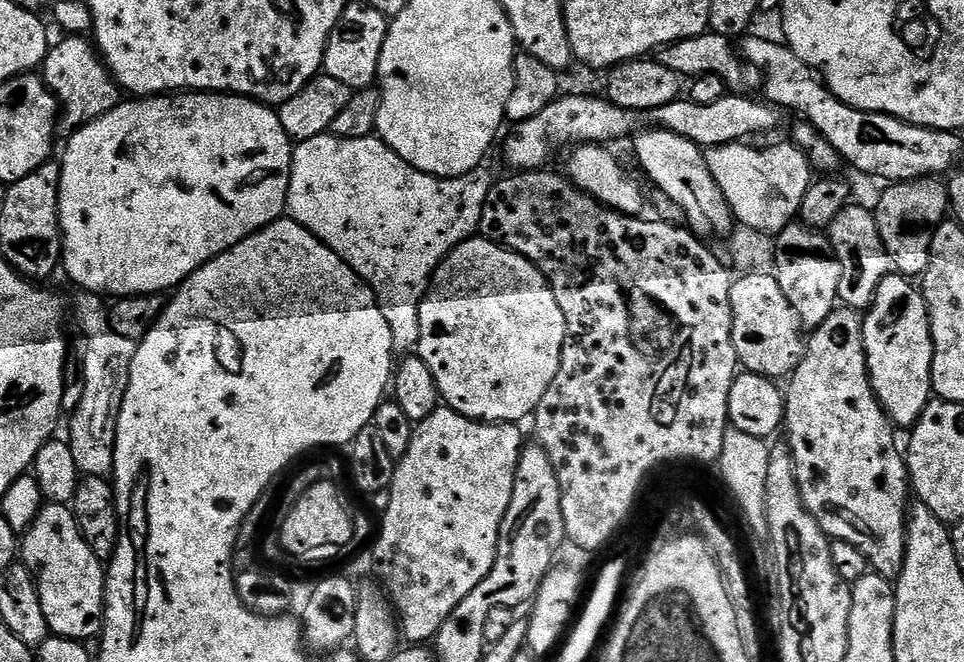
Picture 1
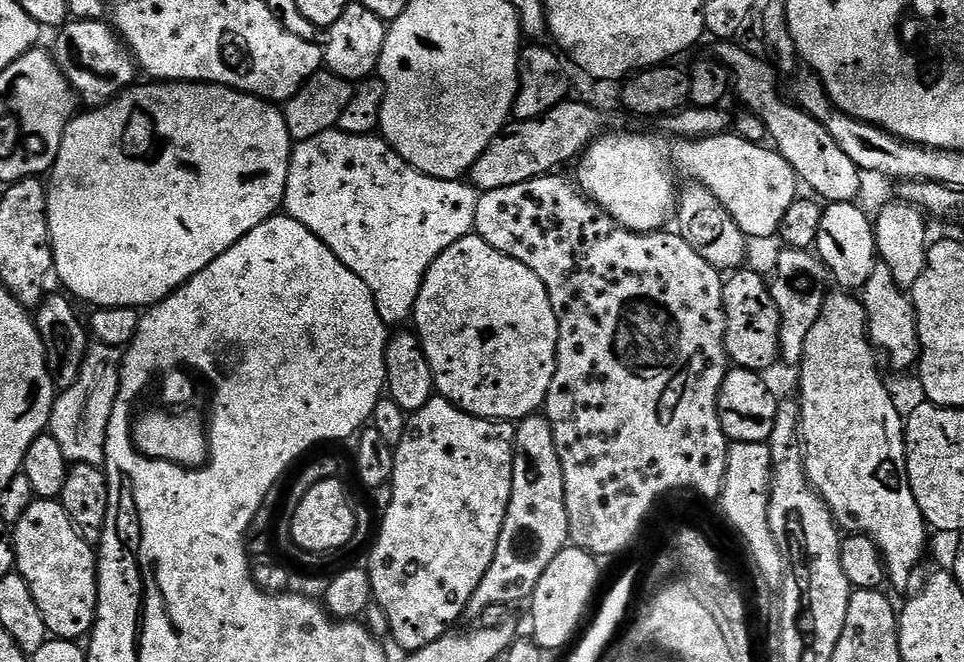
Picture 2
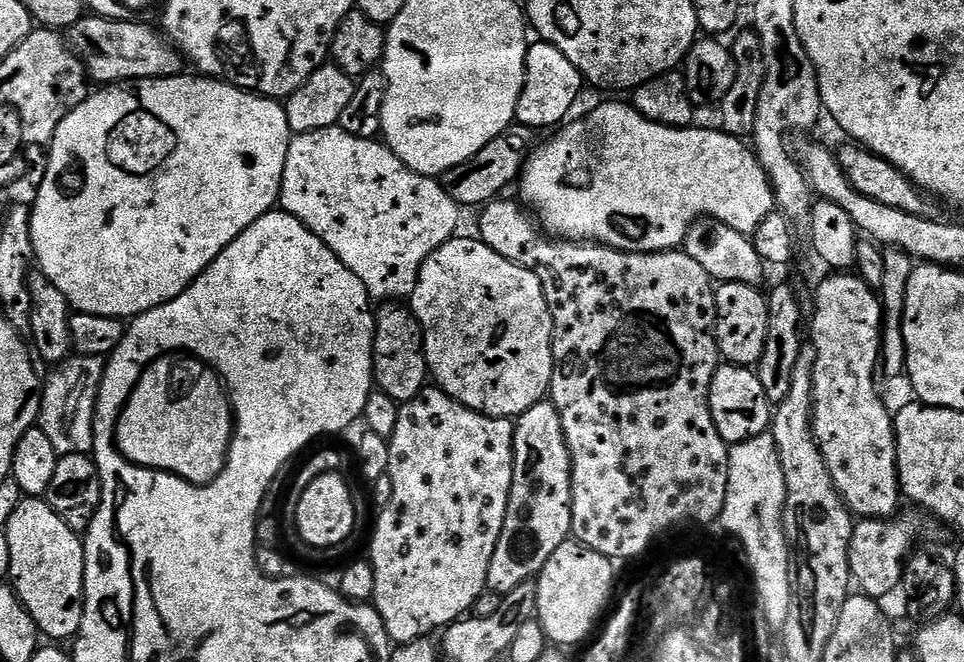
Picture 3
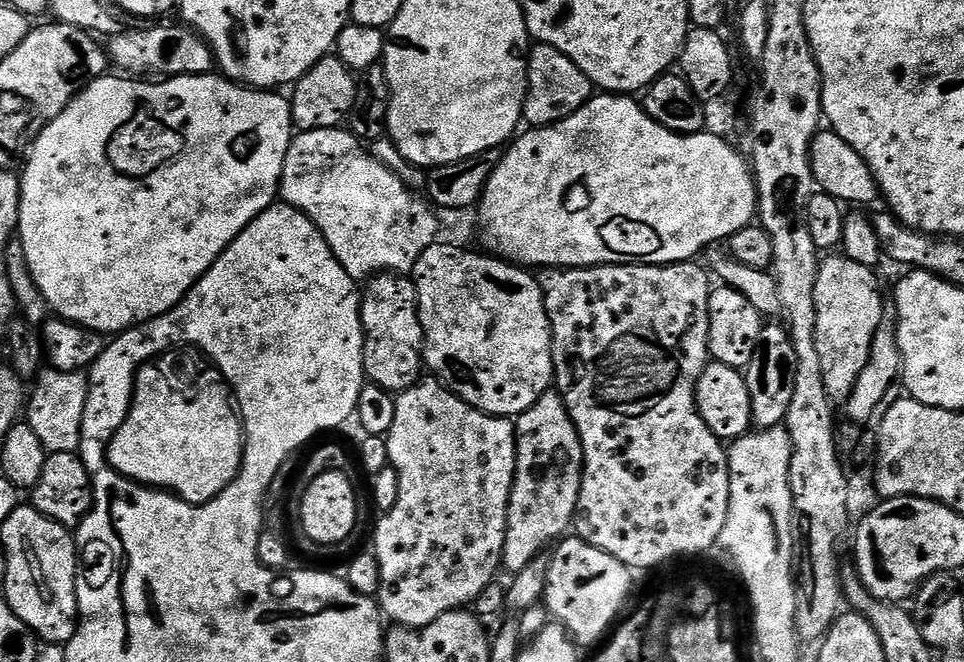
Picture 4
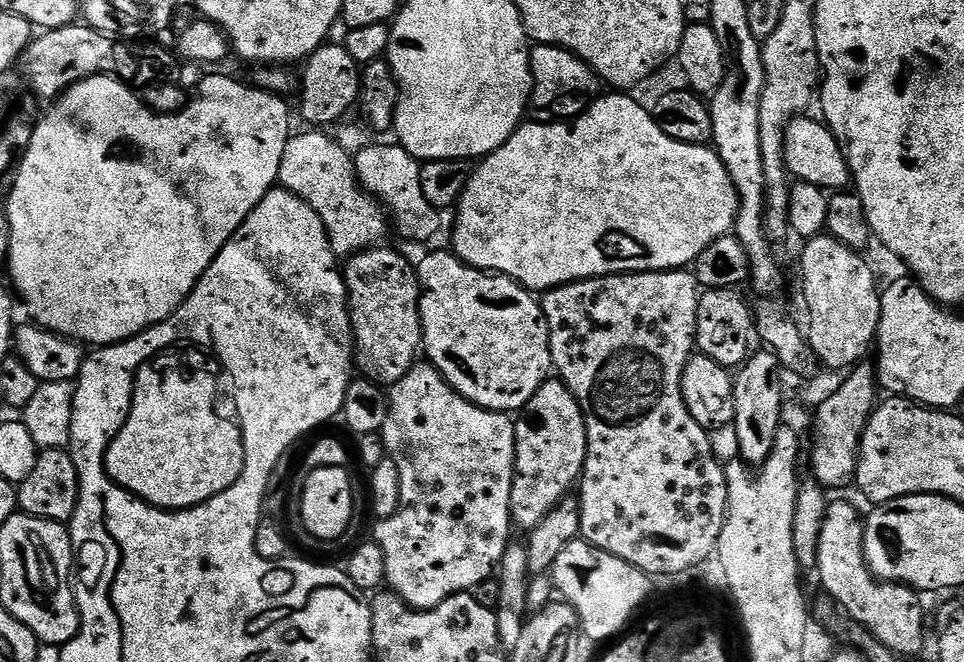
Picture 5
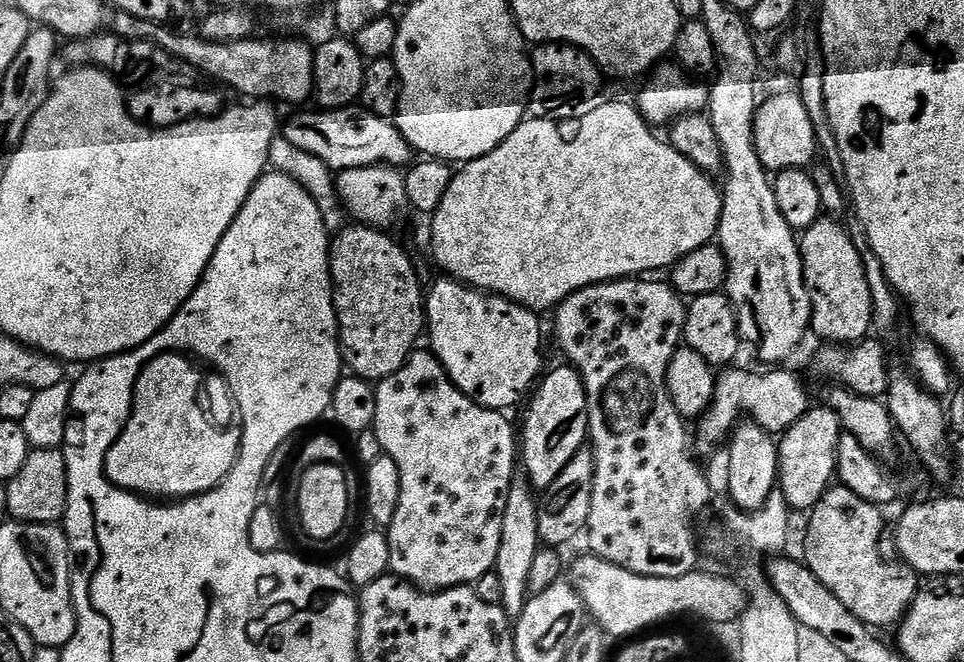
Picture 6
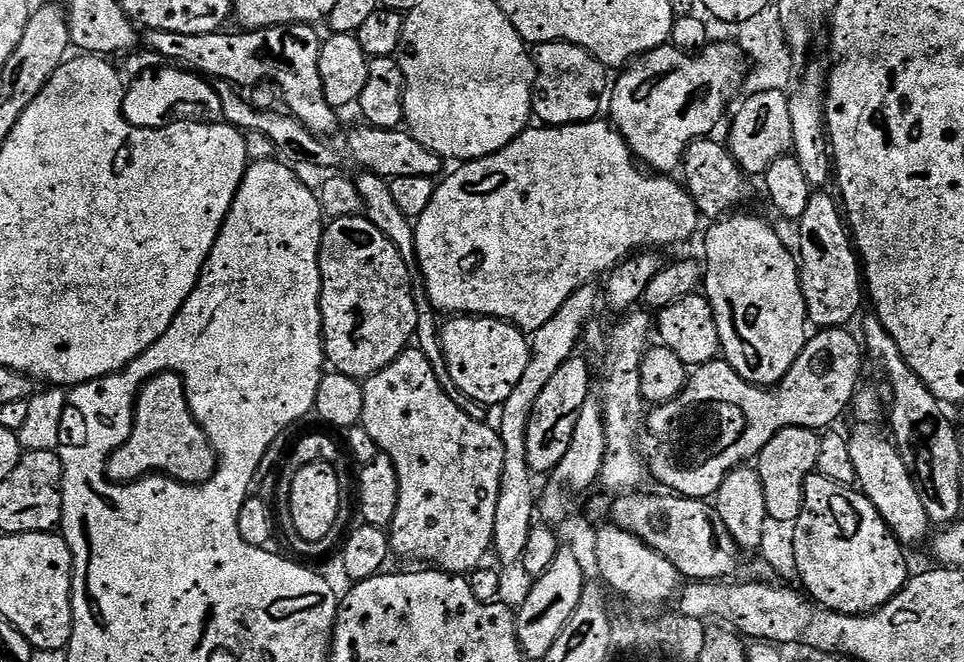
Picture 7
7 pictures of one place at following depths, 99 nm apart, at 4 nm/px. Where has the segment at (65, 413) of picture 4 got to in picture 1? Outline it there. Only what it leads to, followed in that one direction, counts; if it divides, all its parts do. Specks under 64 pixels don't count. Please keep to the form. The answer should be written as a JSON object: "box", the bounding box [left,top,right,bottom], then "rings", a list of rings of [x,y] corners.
{"box":[67,290,137,476],"rings":[[[83,290],[75,293],[72,304],[76,307],[76,320],[88,339],[84,348],[85,390],[82,391],[82,402],[71,413],[72,429],[67,439],[72,446],[74,462],[78,462],[84,476],[112,476],[114,466],[114,446],[116,445],[116,419],[122,410],[122,402],[126,394],[126,386],[130,378],[130,366],[134,362],[137,341],[122,338],[122,334],[114,334],[108,325],[105,297],[97,292]]]}

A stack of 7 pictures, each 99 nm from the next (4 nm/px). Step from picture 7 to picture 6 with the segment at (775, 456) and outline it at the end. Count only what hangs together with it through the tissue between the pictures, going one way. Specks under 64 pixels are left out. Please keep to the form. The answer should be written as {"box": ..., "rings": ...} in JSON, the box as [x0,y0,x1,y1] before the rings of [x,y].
{"box":[778,406,842,513],"rings":[[[827,406],[809,407],[804,417],[794,422],[779,437],[778,490],[784,495],[789,509],[807,513],[833,487],[837,479],[836,455],[842,429],[839,418]]]}

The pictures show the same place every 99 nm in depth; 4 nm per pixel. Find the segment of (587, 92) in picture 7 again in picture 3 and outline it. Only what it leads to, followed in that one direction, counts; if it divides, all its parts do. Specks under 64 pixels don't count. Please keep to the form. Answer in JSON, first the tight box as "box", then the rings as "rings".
{"box":[515,42,585,129],"rings":[[[543,42],[529,43],[524,67],[524,89],[516,107],[515,123],[525,124],[528,128],[555,129],[563,125],[573,115],[572,107],[580,96],[580,87],[585,87],[585,84],[574,62],[570,62],[562,50]]]}

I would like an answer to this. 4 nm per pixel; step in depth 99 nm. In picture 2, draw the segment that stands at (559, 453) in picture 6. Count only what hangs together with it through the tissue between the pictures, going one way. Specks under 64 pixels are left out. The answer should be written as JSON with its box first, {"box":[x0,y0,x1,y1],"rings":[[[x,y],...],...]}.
{"box":[467,415,569,618],"rings":[[[530,415],[519,421],[515,429],[516,453],[512,463],[508,513],[490,570],[486,570],[482,582],[478,582],[478,590],[474,590],[468,603],[467,615],[472,618],[480,617],[482,610],[494,603],[515,606],[519,600],[527,601],[555,555],[569,543],[562,466],[548,417]]]}

